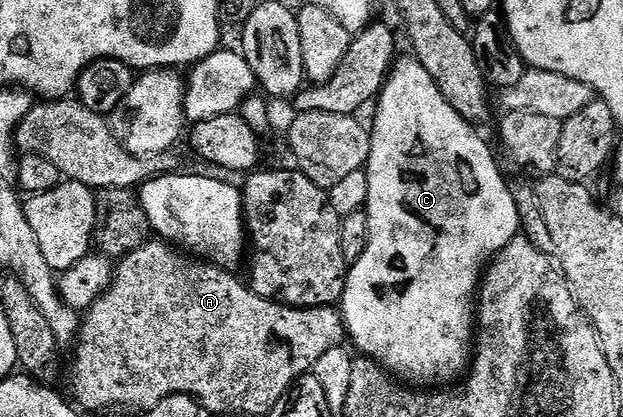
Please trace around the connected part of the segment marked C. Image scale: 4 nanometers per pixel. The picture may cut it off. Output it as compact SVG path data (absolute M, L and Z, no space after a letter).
M415 55L401 56L392 66L388 80L384 82L380 96L375 102L376 118L370 121L372 150L368 156L366 172L370 179L370 195L366 212L369 219L368 246L360 258L350 265L348 282L338 308L344 314L347 336L356 344L355 352L370 358L383 367L393 378L407 383L420 391L436 391L451 386L465 376L474 356L474 298L482 281L486 266L521 232L515 192L504 182L492 149L475 133L474 125L463 118L439 89L430 72L426 71Z

